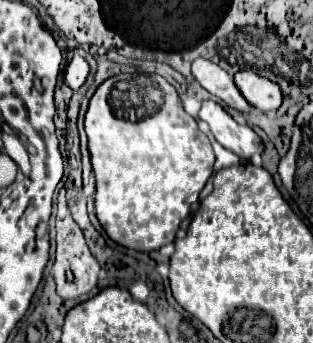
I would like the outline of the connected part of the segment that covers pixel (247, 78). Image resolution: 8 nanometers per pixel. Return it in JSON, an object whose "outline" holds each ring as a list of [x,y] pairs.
{"outline":[[[248,70],[236,72],[234,84],[240,90],[240,94],[246,96],[246,102],[262,112],[278,110],[282,104],[282,92],[280,92],[278,84],[274,84],[254,72],[248,72]]]}

